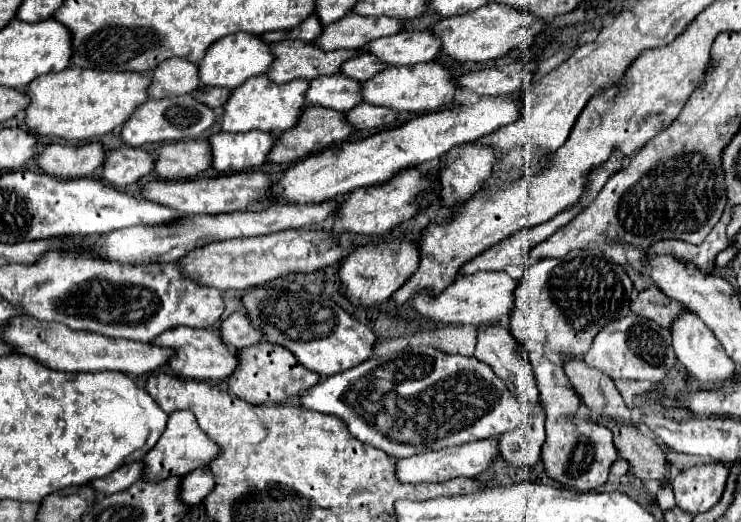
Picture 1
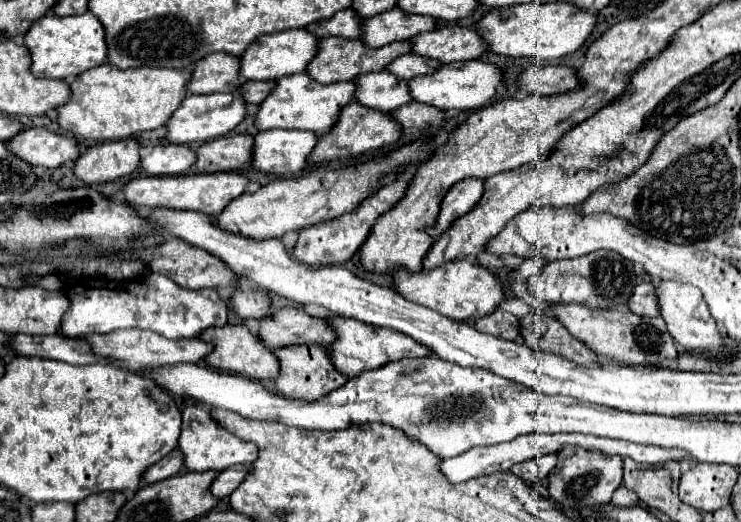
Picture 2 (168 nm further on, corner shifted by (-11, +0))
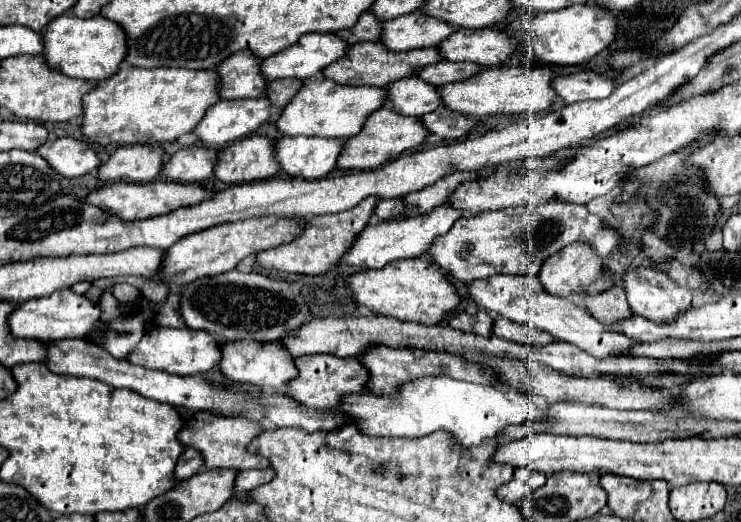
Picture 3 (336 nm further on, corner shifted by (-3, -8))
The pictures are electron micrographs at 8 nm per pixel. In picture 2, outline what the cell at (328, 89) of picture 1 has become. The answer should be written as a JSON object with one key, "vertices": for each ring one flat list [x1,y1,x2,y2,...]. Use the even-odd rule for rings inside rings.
{"vertices":[[389,71,367,73,355,81,357,85,357,101,379,111,393,111,413,101,409,93,409,85,405,79,395,77]]}

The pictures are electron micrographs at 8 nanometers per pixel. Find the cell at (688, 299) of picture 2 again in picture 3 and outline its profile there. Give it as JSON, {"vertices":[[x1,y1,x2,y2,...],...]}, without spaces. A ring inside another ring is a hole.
{"vertices":[[629,269,625,285,633,313,639,313,649,321,671,321,675,313,683,313,683,309,691,307,691,293,657,269]]}

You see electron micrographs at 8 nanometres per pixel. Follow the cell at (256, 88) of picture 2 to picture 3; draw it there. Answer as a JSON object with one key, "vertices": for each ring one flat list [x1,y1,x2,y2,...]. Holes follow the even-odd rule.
{"vertices":[[277,79,277,81,267,83,265,97,271,101,273,107,285,107,289,103,289,99,297,93,299,87,301,87,301,81,295,81,295,79]]}

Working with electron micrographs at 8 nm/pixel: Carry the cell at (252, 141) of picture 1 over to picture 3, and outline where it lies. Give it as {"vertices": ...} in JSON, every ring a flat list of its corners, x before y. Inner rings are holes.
{"vertices":[[279,137,273,157,279,173,301,179,321,179,335,169,335,159,341,151,341,139,323,137]]}

